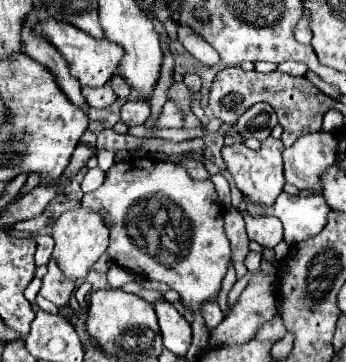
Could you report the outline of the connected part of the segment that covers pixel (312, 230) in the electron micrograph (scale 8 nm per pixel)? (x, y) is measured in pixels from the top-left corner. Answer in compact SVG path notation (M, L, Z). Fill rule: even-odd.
M282 193L276 203L262 213L278 217L284 225L284 241L300 243L322 231L330 207L322 195L288 195Z

